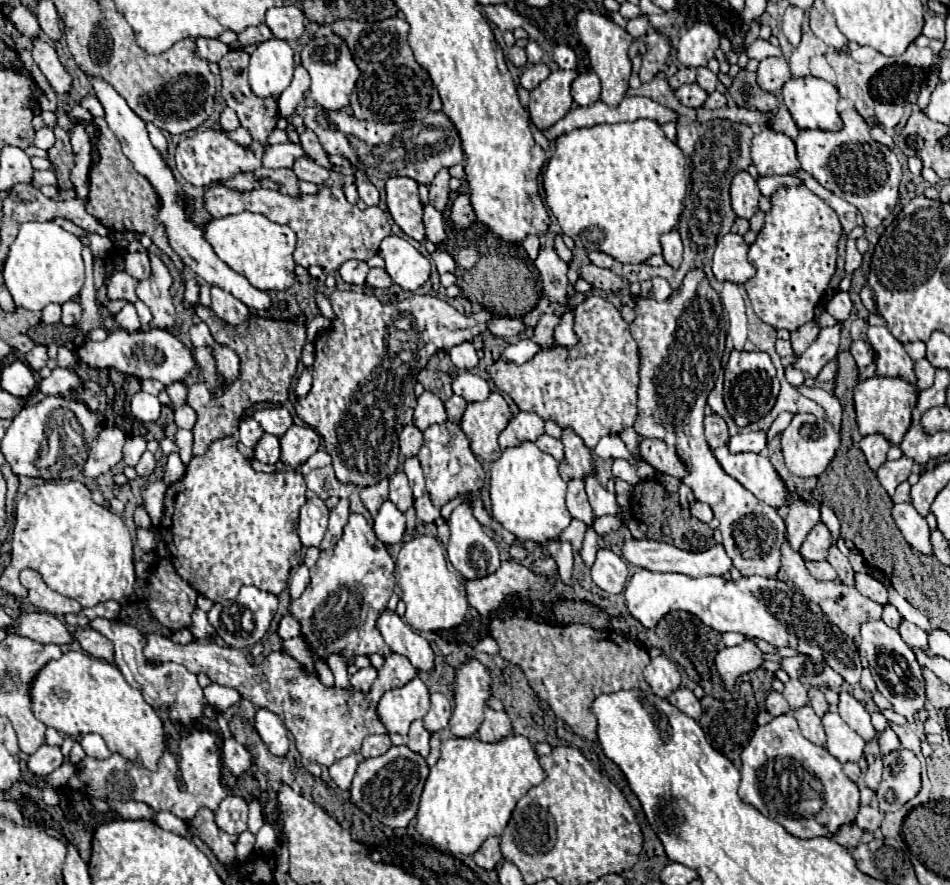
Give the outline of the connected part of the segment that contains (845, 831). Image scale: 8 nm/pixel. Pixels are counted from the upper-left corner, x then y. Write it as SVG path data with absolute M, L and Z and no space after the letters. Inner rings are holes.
M848 824L848 826L842 826L840 830L838 830L838 834L834 834L832 838L840 844L840 846L844 846L844 848L856 848L858 844L860 844L860 838L862 838L862 834L864 834L864 830L860 830L856 824Z

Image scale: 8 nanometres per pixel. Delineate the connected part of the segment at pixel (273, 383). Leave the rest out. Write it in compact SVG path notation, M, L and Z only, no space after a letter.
M196 304L194 306L196 314L200 316L200 320L210 328L212 336L216 342L220 342L222 346L232 348L240 360L240 376L238 380L228 386L220 398L212 398L214 390L216 390L216 368L214 368L214 358L212 352L208 348L198 348L194 352L194 358L198 362L200 368L200 380L198 384L190 386L188 390L188 406L192 406L198 414L198 420L192 428L194 434L194 456L204 454L204 450L208 448L210 442L222 438L222 436L236 436L238 424L244 416L244 412L248 408L252 408L258 402L272 402L272 404L282 404L288 400L288 388L290 388L290 380L296 372L300 354L302 354L302 346L306 342L306 328L304 324L296 324L296 322L278 322L278 320L266 320L266 318L258 318L258 328L232 328L226 322L222 322L220 318L216 318L216 314L202 306Z

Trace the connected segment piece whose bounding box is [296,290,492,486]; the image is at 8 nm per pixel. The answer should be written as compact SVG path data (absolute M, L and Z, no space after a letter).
M332 292L330 296L332 308L336 312L336 322L332 322L332 326L328 330L324 330L322 334L322 342L315 343L315 359L313 363L314 369L314 382L312 382L312 390L304 396L304 398L296 398L296 414L300 420L304 420L310 428L314 428L326 442L326 450L332 456L332 466L336 470L336 478L340 482L352 482L356 486L372 486L378 484L380 480L392 476L396 472L398 466L398 454L400 454L400 446L398 446L398 436L402 432L402 428L406 424L412 422L412 412L416 406L416 394L414 394L414 384L418 378L418 372L428 364L428 360L438 352L438 350L450 350L452 346L458 346L462 342L472 340L476 334L486 332L486 322L492 316L488 310L480 310L474 312L470 316L460 314L454 306L450 306L448 302L436 298L436 296L410 296L402 302L380 302L376 296L368 296L368 294L360 294L360 292Z

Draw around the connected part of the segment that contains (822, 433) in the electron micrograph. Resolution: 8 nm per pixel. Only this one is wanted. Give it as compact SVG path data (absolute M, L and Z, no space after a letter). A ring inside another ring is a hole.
M796 414L790 426L782 432L784 462L792 474L802 476L802 478L820 476L832 462L838 446L840 446L840 434L834 430L834 426L826 420L814 418L812 414Z

